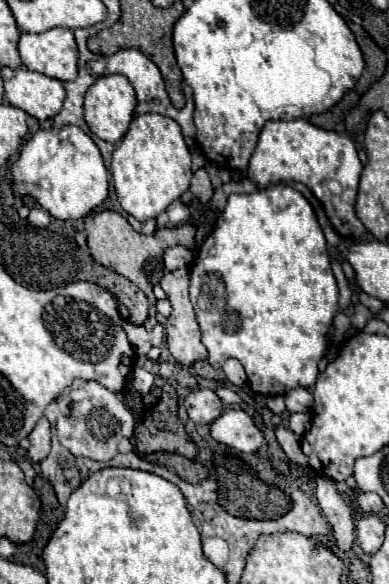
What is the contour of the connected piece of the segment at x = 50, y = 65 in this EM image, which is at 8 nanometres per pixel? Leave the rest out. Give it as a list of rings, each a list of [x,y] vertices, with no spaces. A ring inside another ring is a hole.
[[[54,27],[44,33],[22,33],[18,51],[22,65],[30,71],[38,71],[62,83],[78,75],[78,49],[70,29]]]

